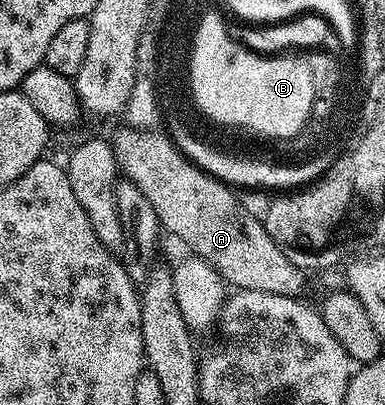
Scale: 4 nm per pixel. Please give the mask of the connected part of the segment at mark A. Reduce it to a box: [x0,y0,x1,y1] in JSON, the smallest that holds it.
[112,129,308,296]

